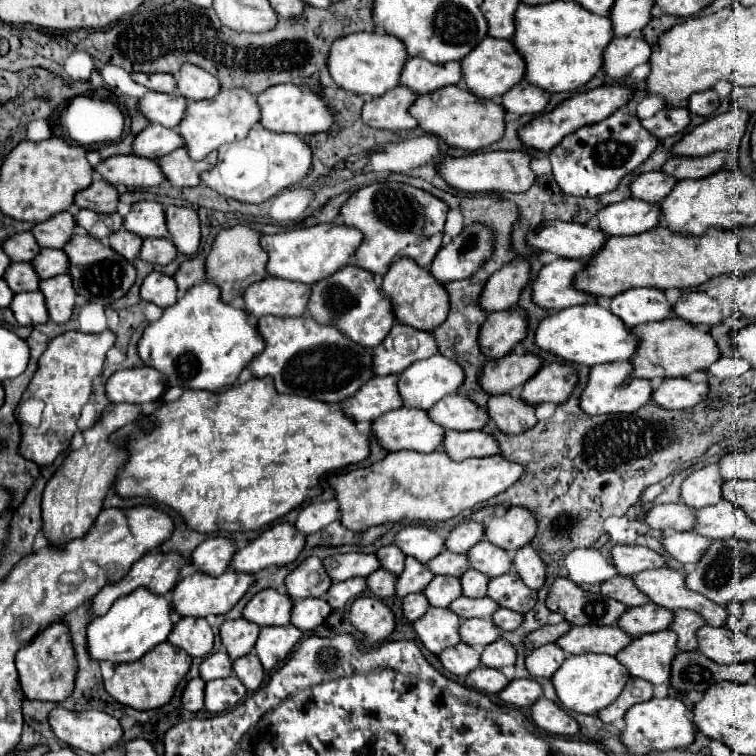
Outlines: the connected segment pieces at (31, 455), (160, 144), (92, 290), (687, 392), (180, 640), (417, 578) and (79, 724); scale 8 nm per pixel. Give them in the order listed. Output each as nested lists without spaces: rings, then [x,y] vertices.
[[[105,330],[101,334],[63,332],[49,342],[47,350],[39,358],[37,372],[31,378],[31,382],[23,394],[23,400],[29,400],[29,398],[43,400],[45,412],[43,412],[41,426],[37,426],[37,428],[21,426],[21,442],[19,442],[21,456],[25,456],[27,460],[31,460],[39,466],[49,466],[63,450],[69,448],[71,438],[77,430],[77,420],[79,420],[81,408],[87,404],[87,400],[91,396],[93,378],[101,374],[105,354],[113,344],[115,344],[115,336],[109,330]]]
[[[153,124],[147,126],[145,130],[141,130],[131,144],[133,154],[145,156],[151,160],[157,160],[157,158],[181,148],[181,146],[183,146],[183,140],[181,140],[177,130],[153,126]]]
[[[75,234],[69,244],[65,244],[63,248],[69,256],[71,268],[69,274],[73,278],[73,286],[79,294],[87,296],[89,302],[97,302],[101,306],[109,306],[109,302],[119,300],[127,294],[127,290],[133,286],[135,282],[135,266],[133,262],[125,260],[121,254],[117,254],[111,246],[103,244],[101,240],[95,240],[89,234]]]
[[[667,378],[653,390],[651,400],[667,410],[683,410],[699,404],[707,396],[707,384],[691,384],[685,378]]]
[[[181,618],[173,626],[167,642],[185,650],[191,658],[207,656],[213,650],[213,630],[205,618]]]
[[[407,556],[405,558],[405,572],[401,572],[401,576],[397,580],[397,594],[395,596],[405,598],[411,592],[423,592],[433,578],[435,578],[435,574],[425,564],[421,564],[413,556]]]
[[[57,710],[49,714],[49,724],[55,736],[67,742],[71,748],[79,748],[91,754],[101,754],[117,744],[123,736],[123,728],[117,718],[105,712],[69,712]]]

